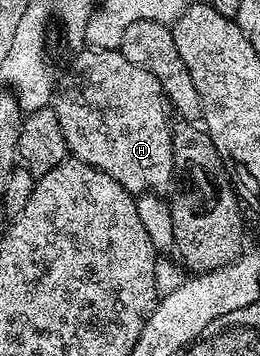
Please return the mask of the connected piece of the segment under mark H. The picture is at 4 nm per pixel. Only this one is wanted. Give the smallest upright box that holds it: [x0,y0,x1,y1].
[52,47,176,195]

